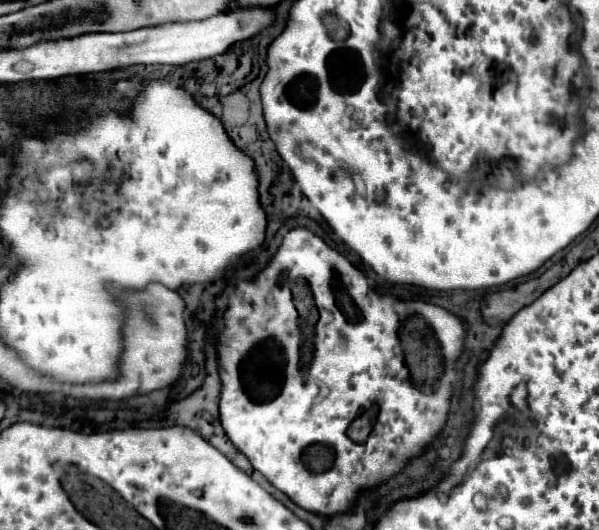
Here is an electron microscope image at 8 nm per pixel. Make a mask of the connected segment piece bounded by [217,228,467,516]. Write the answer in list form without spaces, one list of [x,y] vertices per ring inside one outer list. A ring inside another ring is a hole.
[[[295,228],[291,232],[285,234],[277,254],[271,258],[271,262],[259,272],[253,279],[257,282],[257,304],[259,304],[259,314],[251,320],[251,330],[238,330],[238,306],[241,308],[241,300],[229,300],[228,309],[224,315],[224,328],[219,332],[219,338],[217,338],[217,354],[219,354],[219,376],[221,376],[221,398],[219,398],[219,418],[221,418],[221,426],[225,428],[225,434],[227,438],[231,440],[231,444],[243,452],[251,466],[255,470],[259,470],[277,490],[281,490],[283,494],[287,494],[297,506],[303,506],[303,510],[311,510],[313,514],[343,514],[343,510],[349,510],[351,508],[351,502],[355,502],[355,498],[359,498],[359,494],[363,490],[371,490],[371,488],[377,488],[383,480],[389,480],[391,476],[397,476],[405,470],[407,462],[421,456],[437,438],[439,434],[443,432],[445,428],[445,422],[449,418],[449,408],[451,408],[451,397],[453,396],[453,383],[456,378],[457,371],[455,369],[455,362],[461,356],[463,348],[465,346],[465,336],[467,336],[467,326],[463,322],[463,318],[459,318],[457,314],[449,312],[440,306],[434,305],[425,301],[402,301],[391,296],[381,296],[379,300],[379,294],[369,286],[365,274],[355,268],[343,254],[339,254],[335,248],[331,248],[329,244],[325,244],[319,236],[315,236],[311,230],[307,228]],[[295,280],[307,280],[311,292],[313,292],[313,298],[315,298],[315,306],[317,306],[317,312],[319,312],[319,320],[315,324],[315,334],[313,334],[313,354],[309,356],[307,362],[303,362],[303,354],[301,354],[301,330],[299,330],[299,312],[293,304],[293,292],[291,292],[291,286]],[[414,313],[422,317],[428,324],[433,326],[435,330],[435,336],[437,340],[443,344],[443,365],[447,369],[445,372],[445,378],[441,378],[441,384],[435,388],[435,392],[421,392],[419,388],[415,388],[409,380],[409,368],[405,364],[405,356],[403,356],[403,350],[399,346],[399,336],[397,336],[397,330],[401,326],[401,320],[408,314]],[[377,406],[379,412],[377,412],[377,420],[373,424],[373,430],[367,438],[367,442],[363,444],[357,444],[353,442],[349,436],[347,436],[347,428],[349,424],[359,418],[363,412],[367,412],[369,408]]]

